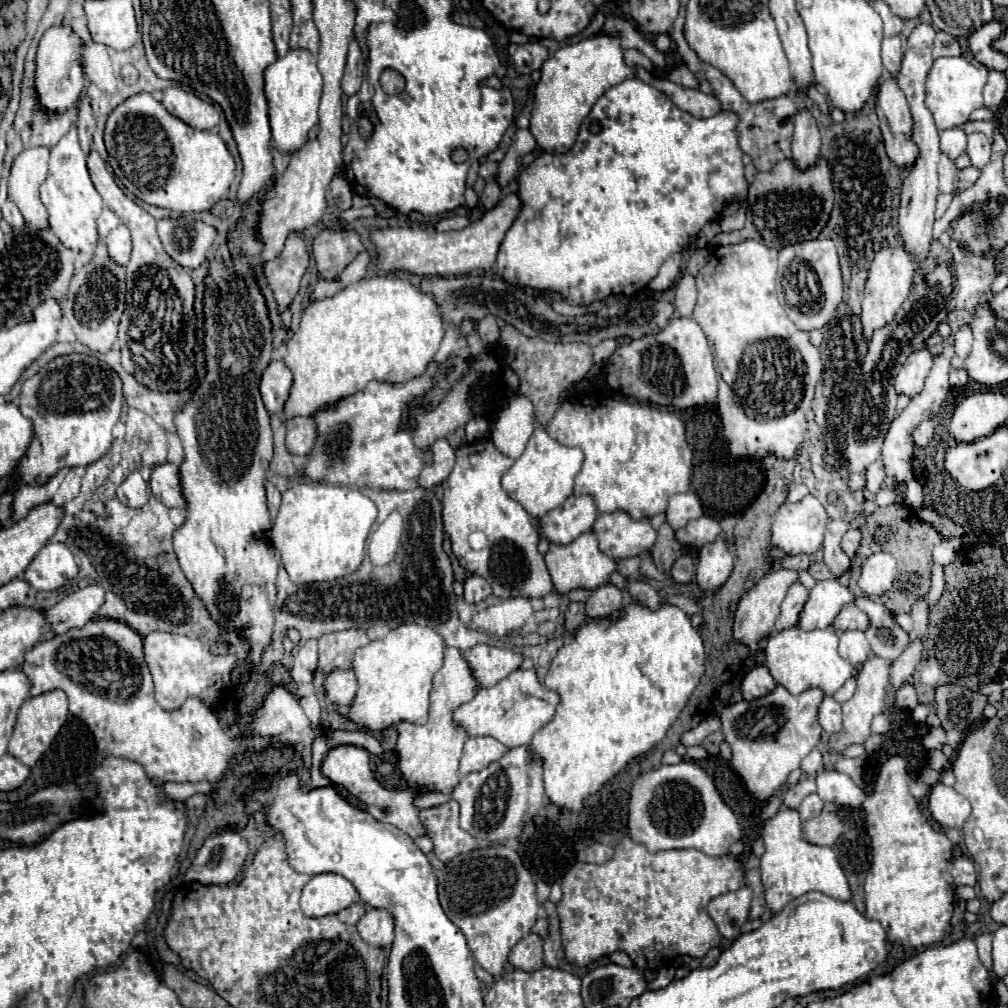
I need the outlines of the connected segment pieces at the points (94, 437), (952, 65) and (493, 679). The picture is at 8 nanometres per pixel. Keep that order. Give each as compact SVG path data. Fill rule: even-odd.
M92 355L54 359L22 385L20 411L34 421L34 439L16 475L20 483L46 483L58 469L90 465L112 445L112 427L120 417L122 383L114 369Z
M940 57L934 61L934 67L928 75L926 83L926 105L934 115L938 131L958 127L968 121L970 113L982 107L982 87L988 81L988 69L980 65L972 65L964 57Z
M474 645L466 659L480 683L480 687L492 687L500 679L508 677L512 671L520 669L524 655L512 649L502 649L494 645Z

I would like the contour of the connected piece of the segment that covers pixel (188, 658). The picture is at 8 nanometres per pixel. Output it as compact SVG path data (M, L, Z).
M160 631L144 637L144 657L156 685L156 701L166 711L180 709L188 697L196 697L206 707L214 709L222 697L222 691L230 687L230 673L238 663L238 659L230 653L214 655L210 645L202 639Z

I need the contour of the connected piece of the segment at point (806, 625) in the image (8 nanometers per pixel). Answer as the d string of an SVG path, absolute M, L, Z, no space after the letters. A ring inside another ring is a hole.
M838 579L818 581L810 591L810 599L804 605L804 611L800 613L798 627L806 631L828 629L834 623L836 615L846 605L852 605L854 599L856 595L850 591L850 587L838 583Z

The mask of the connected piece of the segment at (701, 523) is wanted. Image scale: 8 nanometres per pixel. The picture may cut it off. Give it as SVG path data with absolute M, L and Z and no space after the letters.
M700 517L694 519L692 523L688 523L686 527L682 527L680 531L676 531L676 539L680 539L686 545L694 545L694 547L702 547L704 543L712 543L716 541L716 537L722 533L722 527L716 519L712 517Z

